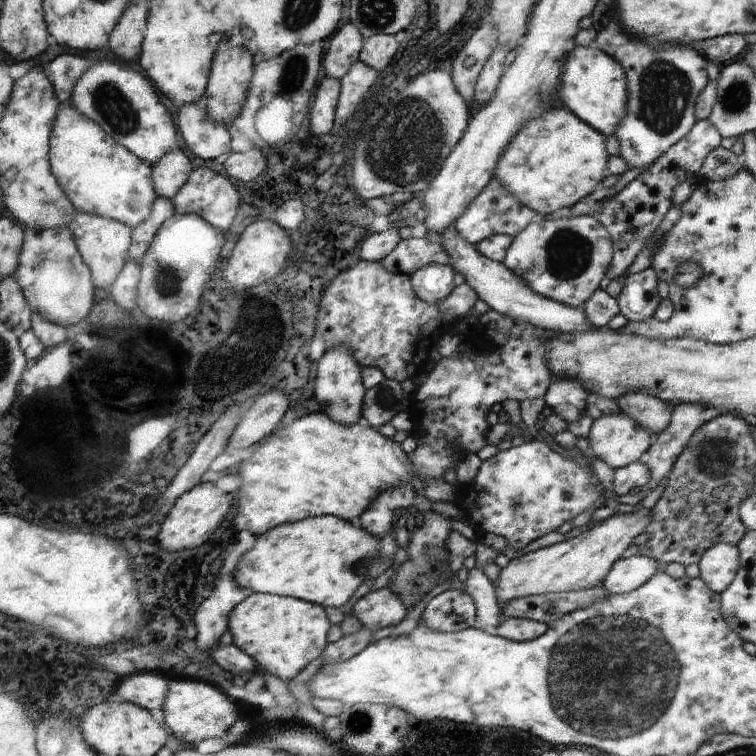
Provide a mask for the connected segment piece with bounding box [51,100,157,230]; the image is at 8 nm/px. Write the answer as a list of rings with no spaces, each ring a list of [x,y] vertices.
[[[71,100],[61,104],[51,144],[53,174],[77,210],[119,220],[133,230],[151,216],[157,200],[153,166],[109,136],[101,124],[83,116]]]

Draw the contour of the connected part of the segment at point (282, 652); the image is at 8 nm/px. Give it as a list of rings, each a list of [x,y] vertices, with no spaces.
[[[253,592],[249,600],[233,610],[229,632],[235,638],[233,644],[245,650],[251,658],[255,658],[257,666],[265,674],[273,674],[289,682],[299,676],[309,662],[327,652],[331,626],[333,624],[329,622],[325,606],[321,604],[289,596]]]

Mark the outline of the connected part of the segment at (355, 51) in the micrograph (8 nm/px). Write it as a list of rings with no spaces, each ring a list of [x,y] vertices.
[[[345,22],[341,32],[331,38],[331,48],[325,58],[325,70],[331,78],[343,80],[365,48],[365,36],[353,22]]]

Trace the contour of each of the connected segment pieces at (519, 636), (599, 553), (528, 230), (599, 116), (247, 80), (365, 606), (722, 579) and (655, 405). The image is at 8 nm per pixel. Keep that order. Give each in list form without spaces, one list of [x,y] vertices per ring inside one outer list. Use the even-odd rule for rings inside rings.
[[[505,618],[495,626],[493,636],[499,636],[511,642],[531,642],[543,636],[547,630],[549,626],[543,622],[533,622],[525,618]]]
[[[637,508],[631,514],[613,514],[611,518],[587,528],[585,532],[577,534],[575,538],[567,538],[559,544],[529,552],[521,558],[511,560],[497,578],[495,594],[499,606],[505,606],[511,600],[521,596],[541,596],[541,594],[559,594],[559,592],[579,592],[579,590],[593,590],[601,584],[613,564],[621,560],[621,554],[633,544],[635,538],[641,538],[645,528],[649,528],[651,510]]]
[[[565,214],[549,220],[535,216],[535,220],[513,238],[503,264],[543,298],[581,308],[591,294],[605,284],[613,252],[609,232],[595,216]]]
[[[575,46],[567,54],[557,94],[569,112],[585,120],[585,124],[593,126],[597,132],[605,132],[607,136],[613,134],[615,126],[625,116],[627,80],[623,68],[607,52],[597,50],[595,46]]]
[[[229,38],[221,40],[219,50],[215,54],[215,60],[213,60],[211,74],[209,74],[209,90],[205,94],[207,110],[215,122],[231,124],[243,112],[255,70],[257,70],[257,64],[253,62],[251,50],[237,48],[233,44],[229,44]]]
[[[389,586],[357,600],[357,604],[353,604],[351,612],[361,618],[365,628],[371,628],[375,632],[379,628],[401,624],[409,614],[401,596],[395,594]]]
[[[713,544],[697,562],[699,578],[717,594],[723,594],[735,580],[741,552],[731,544]]]
[[[623,394],[617,400],[619,412],[633,418],[635,422],[639,422],[641,426],[645,426],[645,430],[649,432],[663,432],[669,424],[669,416],[671,412],[667,410],[663,400],[657,400],[655,396],[649,394]]]

